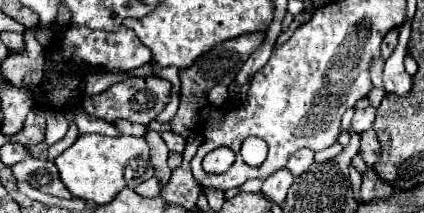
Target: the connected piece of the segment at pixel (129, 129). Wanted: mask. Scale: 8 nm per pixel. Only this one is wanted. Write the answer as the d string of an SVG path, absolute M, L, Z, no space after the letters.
M115 121L115 127L119 129L121 135L133 135L133 137L145 135L145 131L141 131L141 125L133 125L131 121Z

